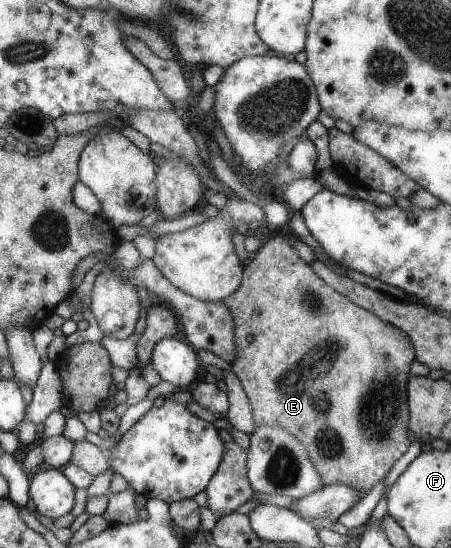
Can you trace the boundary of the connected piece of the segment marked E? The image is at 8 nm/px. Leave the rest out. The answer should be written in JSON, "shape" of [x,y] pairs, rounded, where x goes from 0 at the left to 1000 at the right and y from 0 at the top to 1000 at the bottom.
{"shape":[[[610,429],[565,458],[561,471],[543,484],[537,516],[517,536],[503,538],[490,551],[497,551],[499,558],[512,566],[517,584],[521,584],[523,655],[517,655],[512,664],[503,664],[503,670],[521,682],[537,704],[565,777],[627,783],[667,810],[701,863],[712,870],[716,885],[734,881],[769,885],[807,907],[829,883],[856,869],[863,854],[876,847],[876,839],[894,832],[907,814],[902,741],[885,737],[885,701],[894,697],[894,715],[898,715],[898,697],[902,697],[902,679],[907,679],[902,668],[911,657],[920,657],[920,637],[914,633],[905,609],[847,586],[831,571],[783,555],[772,542],[747,536],[747,531],[712,511],[710,504],[703,504],[692,489],[685,489],[650,460],[650,453],[632,438]]]}

